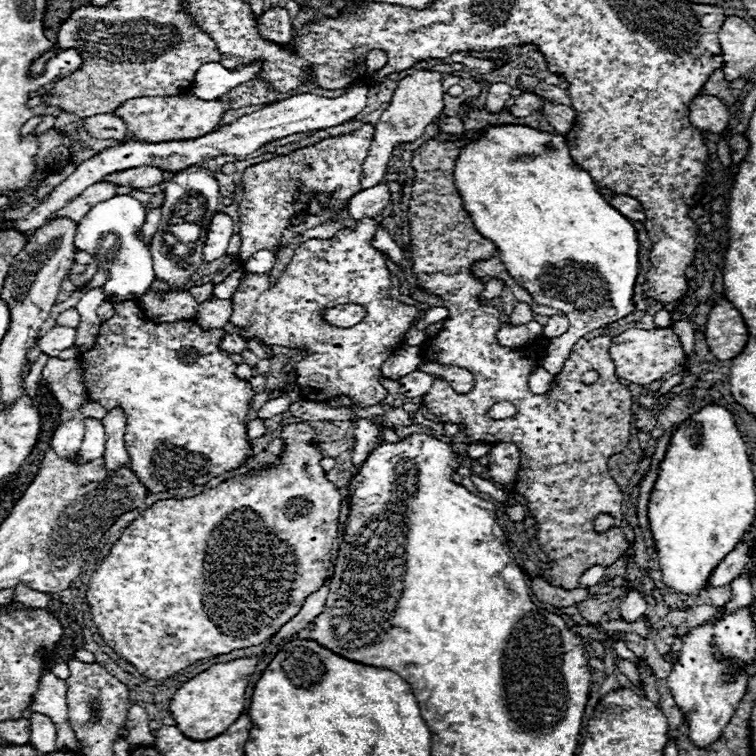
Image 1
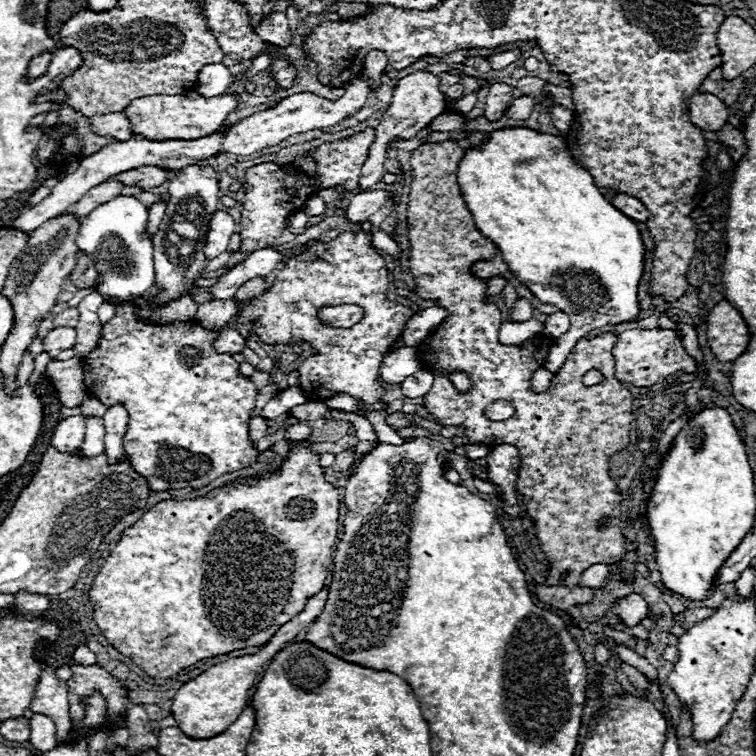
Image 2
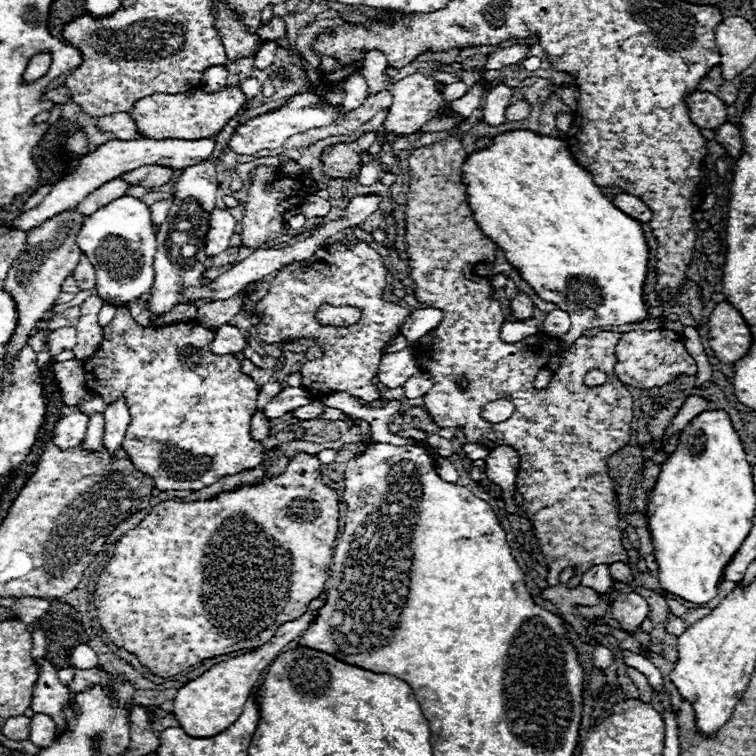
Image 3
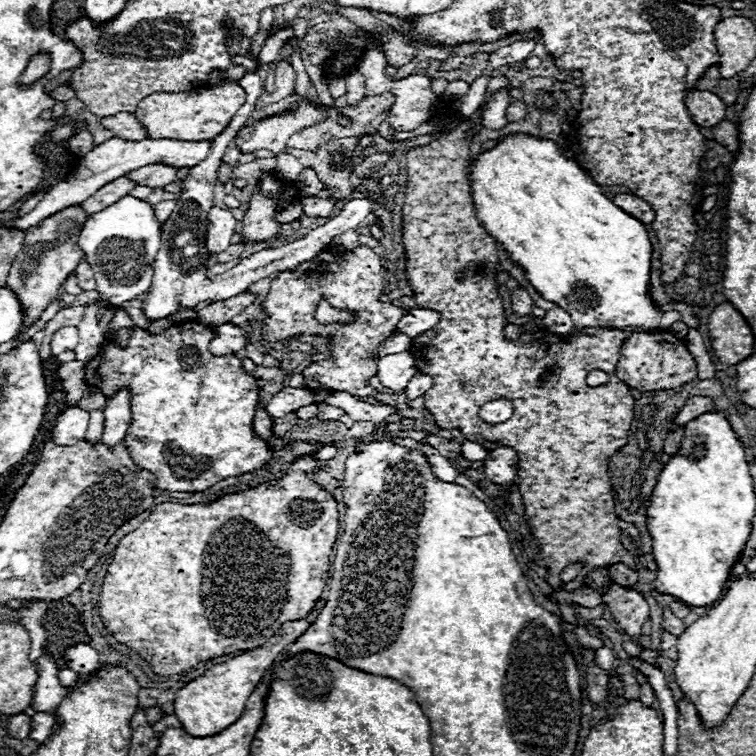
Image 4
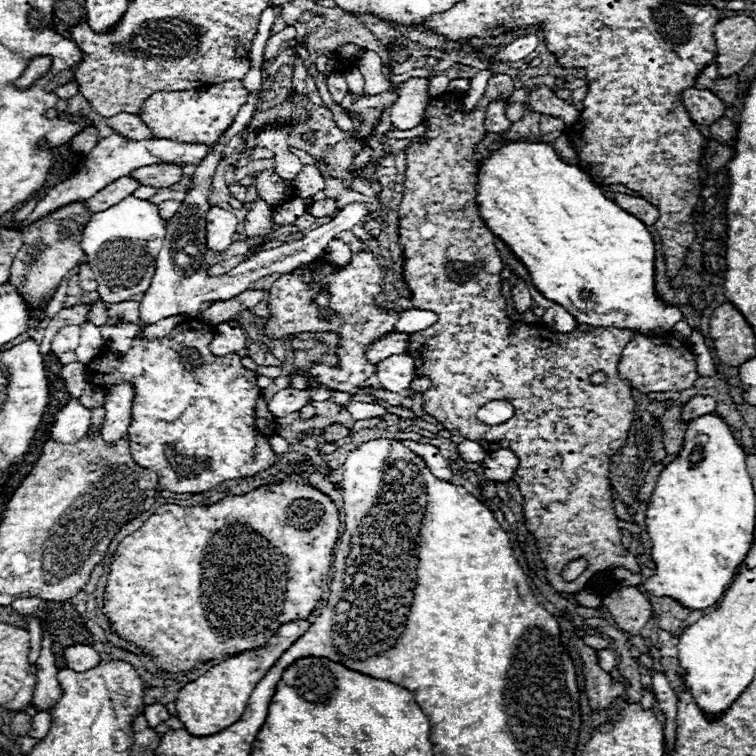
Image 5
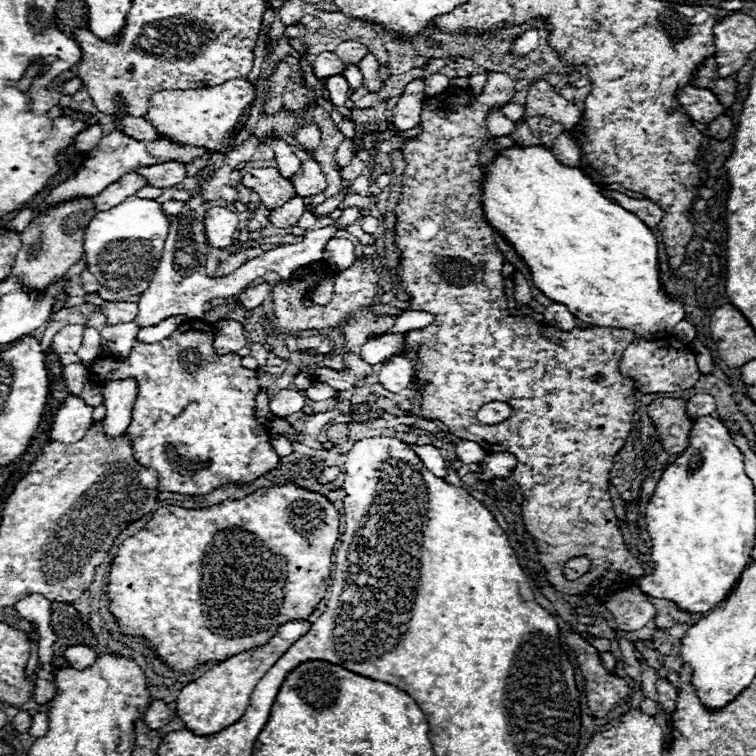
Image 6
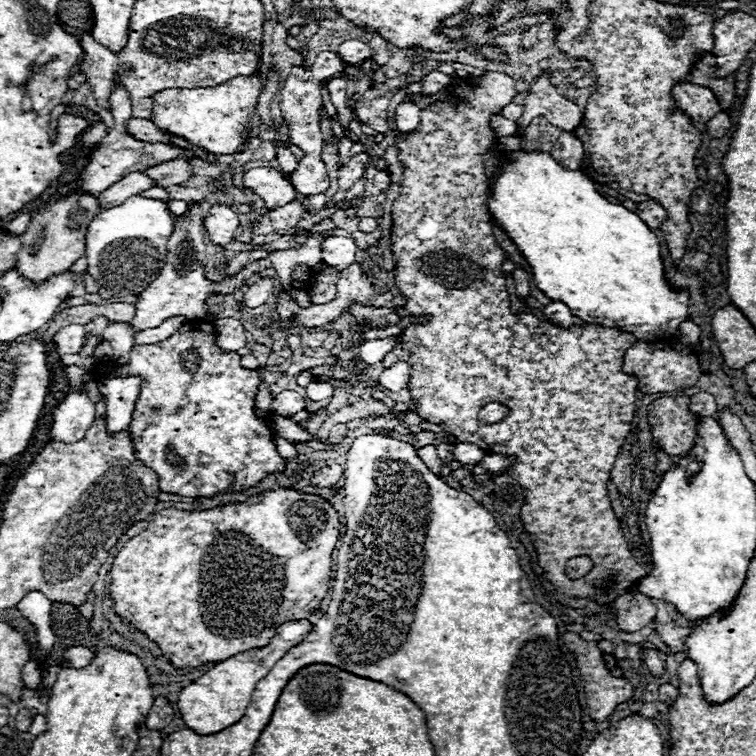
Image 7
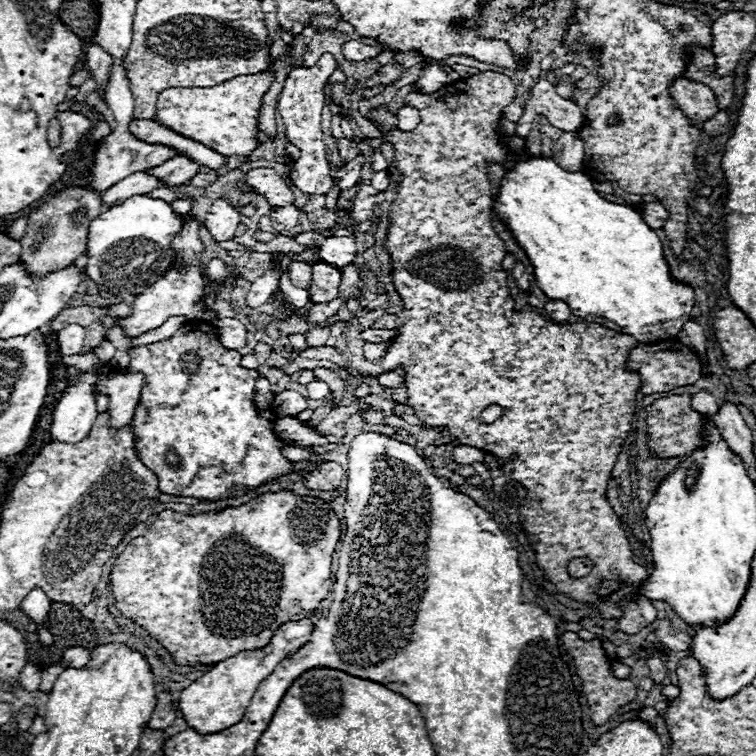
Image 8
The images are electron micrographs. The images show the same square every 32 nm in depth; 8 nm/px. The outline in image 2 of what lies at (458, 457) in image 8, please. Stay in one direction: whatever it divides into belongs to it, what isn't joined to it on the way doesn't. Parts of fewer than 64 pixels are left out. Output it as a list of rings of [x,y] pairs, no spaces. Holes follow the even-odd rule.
[[[466,444],[466,456],[470,460],[478,460],[484,458],[490,452],[490,448],[486,444]]]

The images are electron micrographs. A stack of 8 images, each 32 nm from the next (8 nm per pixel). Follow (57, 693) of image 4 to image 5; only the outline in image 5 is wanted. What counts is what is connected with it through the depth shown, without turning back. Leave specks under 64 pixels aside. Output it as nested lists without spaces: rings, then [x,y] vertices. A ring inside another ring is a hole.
[[[46,634],[46,638],[42,640],[42,650],[40,650],[40,658],[36,660],[36,688],[34,688],[34,708],[38,712],[50,712],[56,702],[62,696],[62,688],[58,684],[58,668],[54,666],[54,654],[50,650],[52,646],[52,636]]]

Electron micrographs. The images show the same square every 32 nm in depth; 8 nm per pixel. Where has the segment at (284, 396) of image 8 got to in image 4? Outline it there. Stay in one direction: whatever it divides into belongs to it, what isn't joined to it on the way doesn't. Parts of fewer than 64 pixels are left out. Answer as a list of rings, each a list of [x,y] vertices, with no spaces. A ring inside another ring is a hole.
[[[282,388],[276,396],[270,398],[270,402],[266,404],[266,412],[272,418],[284,418],[290,412],[296,412],[302,406],[312,404],[312,394],[306,388]]]

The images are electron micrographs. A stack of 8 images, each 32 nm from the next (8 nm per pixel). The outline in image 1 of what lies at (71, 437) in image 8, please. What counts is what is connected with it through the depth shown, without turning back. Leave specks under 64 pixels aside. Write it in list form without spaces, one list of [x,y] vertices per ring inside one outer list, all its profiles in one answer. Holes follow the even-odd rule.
[[[72,418],[56,428],[50,446],[58,456],[72,460],[78,454],[82,440],[84,440],[84,422]]]

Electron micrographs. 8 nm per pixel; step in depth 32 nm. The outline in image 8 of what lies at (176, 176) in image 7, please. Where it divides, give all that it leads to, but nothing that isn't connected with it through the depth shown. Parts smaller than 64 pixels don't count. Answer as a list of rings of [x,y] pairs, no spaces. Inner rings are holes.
[[[176,156],[156,168],[150,168],[148,172],[152,172],[152,176],[160,176],[160,180],[164,180],[164,186],[180,186],[196,176],[196,170],[198,166],[190,158]]]

